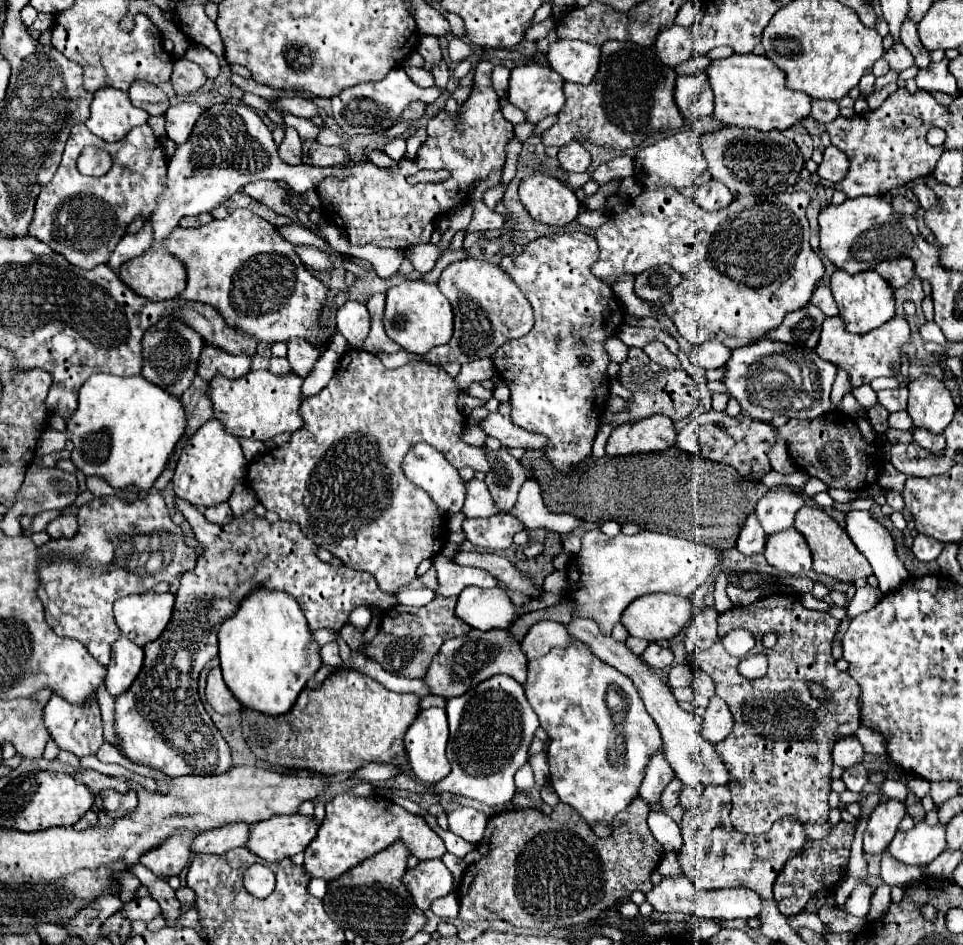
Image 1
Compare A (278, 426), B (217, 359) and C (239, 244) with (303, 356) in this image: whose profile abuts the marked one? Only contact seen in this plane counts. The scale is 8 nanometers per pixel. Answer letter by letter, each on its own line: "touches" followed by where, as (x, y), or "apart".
A: touches (297, 374)
B: apart
C: touches (298, 337)

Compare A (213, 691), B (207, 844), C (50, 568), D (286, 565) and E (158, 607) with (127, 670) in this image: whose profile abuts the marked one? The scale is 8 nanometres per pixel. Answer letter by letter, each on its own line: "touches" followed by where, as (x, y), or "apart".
A: apart
B: apart
C: touches (111, 648)
D: touches (136, 675)
E: touches (132, 640)

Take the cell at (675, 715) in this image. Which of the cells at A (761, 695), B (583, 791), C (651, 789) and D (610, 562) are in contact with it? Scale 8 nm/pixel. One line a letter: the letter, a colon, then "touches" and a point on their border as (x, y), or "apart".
A: touches (724, 765)
B: touches (630, 680)
C: touches (668, 762)
D: touches (596, 622)

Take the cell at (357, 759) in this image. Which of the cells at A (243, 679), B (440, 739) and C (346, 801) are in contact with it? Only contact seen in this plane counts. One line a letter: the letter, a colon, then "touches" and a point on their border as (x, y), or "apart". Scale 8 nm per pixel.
A: touches (275, 716)
B: touches (404, 745)
C: apart

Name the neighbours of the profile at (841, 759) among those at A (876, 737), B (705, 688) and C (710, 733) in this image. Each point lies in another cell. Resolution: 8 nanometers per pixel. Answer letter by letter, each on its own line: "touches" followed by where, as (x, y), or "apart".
A: touches (861, 744)
B: apart
C: apart

